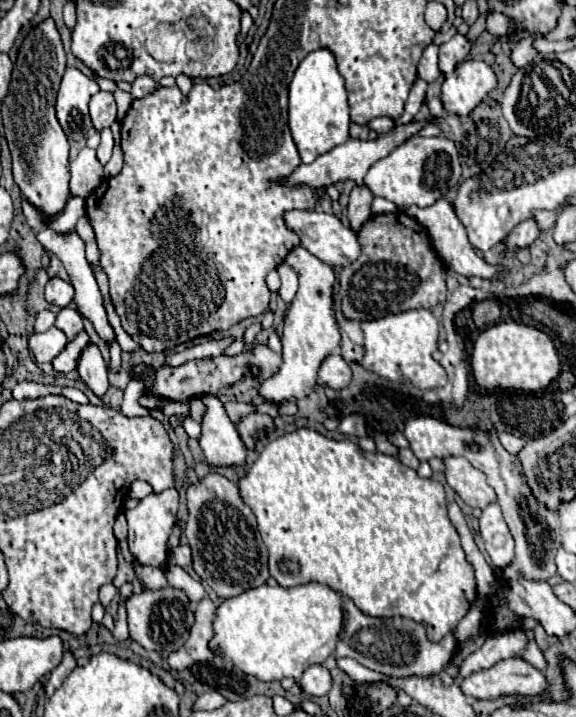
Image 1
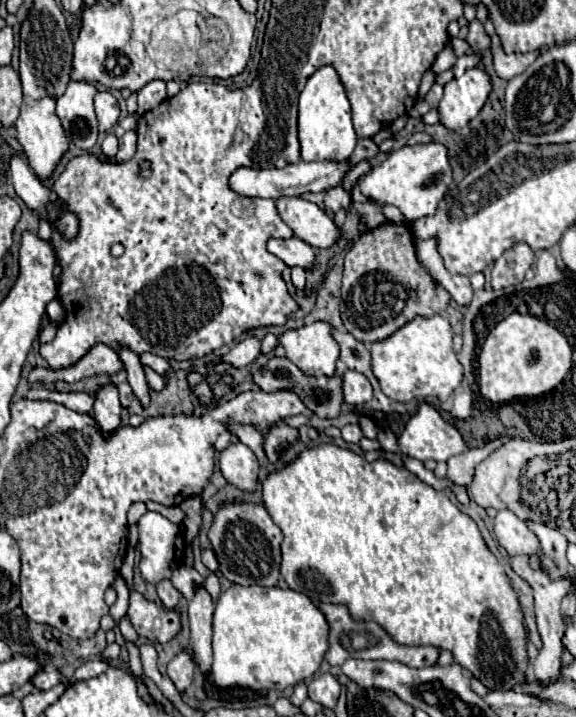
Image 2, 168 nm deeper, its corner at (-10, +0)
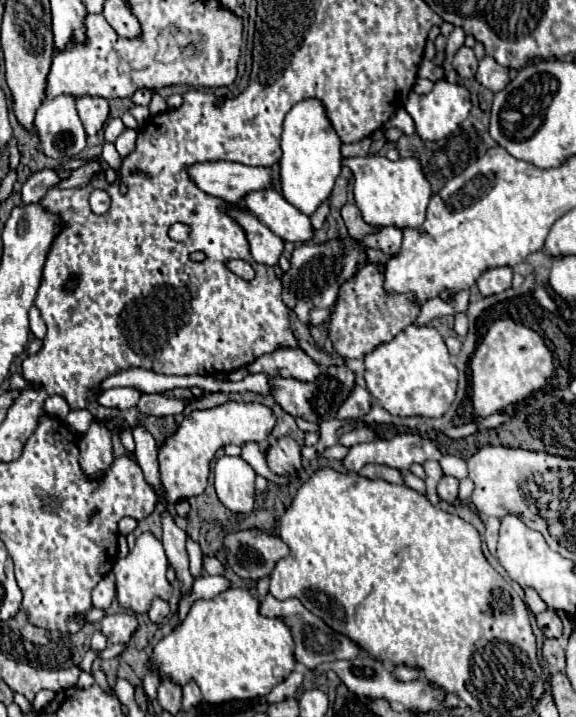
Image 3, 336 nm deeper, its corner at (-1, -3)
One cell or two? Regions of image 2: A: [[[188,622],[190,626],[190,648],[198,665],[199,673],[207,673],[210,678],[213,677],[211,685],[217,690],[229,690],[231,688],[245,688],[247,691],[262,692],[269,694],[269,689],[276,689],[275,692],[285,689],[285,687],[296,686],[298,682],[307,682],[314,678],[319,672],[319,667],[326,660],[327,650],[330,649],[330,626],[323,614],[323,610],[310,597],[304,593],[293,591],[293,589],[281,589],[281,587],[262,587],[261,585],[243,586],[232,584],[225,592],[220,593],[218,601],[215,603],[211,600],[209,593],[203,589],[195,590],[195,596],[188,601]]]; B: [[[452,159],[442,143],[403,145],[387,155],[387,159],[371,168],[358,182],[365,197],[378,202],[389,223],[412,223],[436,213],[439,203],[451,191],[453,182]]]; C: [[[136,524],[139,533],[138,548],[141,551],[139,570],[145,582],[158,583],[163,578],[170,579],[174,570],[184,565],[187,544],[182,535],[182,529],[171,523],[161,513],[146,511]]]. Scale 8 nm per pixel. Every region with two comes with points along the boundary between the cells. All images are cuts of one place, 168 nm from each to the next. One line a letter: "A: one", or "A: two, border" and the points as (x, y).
A: two, border (215, 603), (211, 626), (210, 675)
B: two, border (379, 204), (387, 203), (393, 205), (412, 222)
C: one

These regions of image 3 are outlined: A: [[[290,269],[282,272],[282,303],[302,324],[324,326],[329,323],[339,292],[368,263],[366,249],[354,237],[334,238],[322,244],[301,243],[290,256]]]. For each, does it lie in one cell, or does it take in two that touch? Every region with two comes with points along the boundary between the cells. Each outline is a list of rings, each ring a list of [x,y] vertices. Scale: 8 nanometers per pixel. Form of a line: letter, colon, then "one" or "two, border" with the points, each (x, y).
A: one

